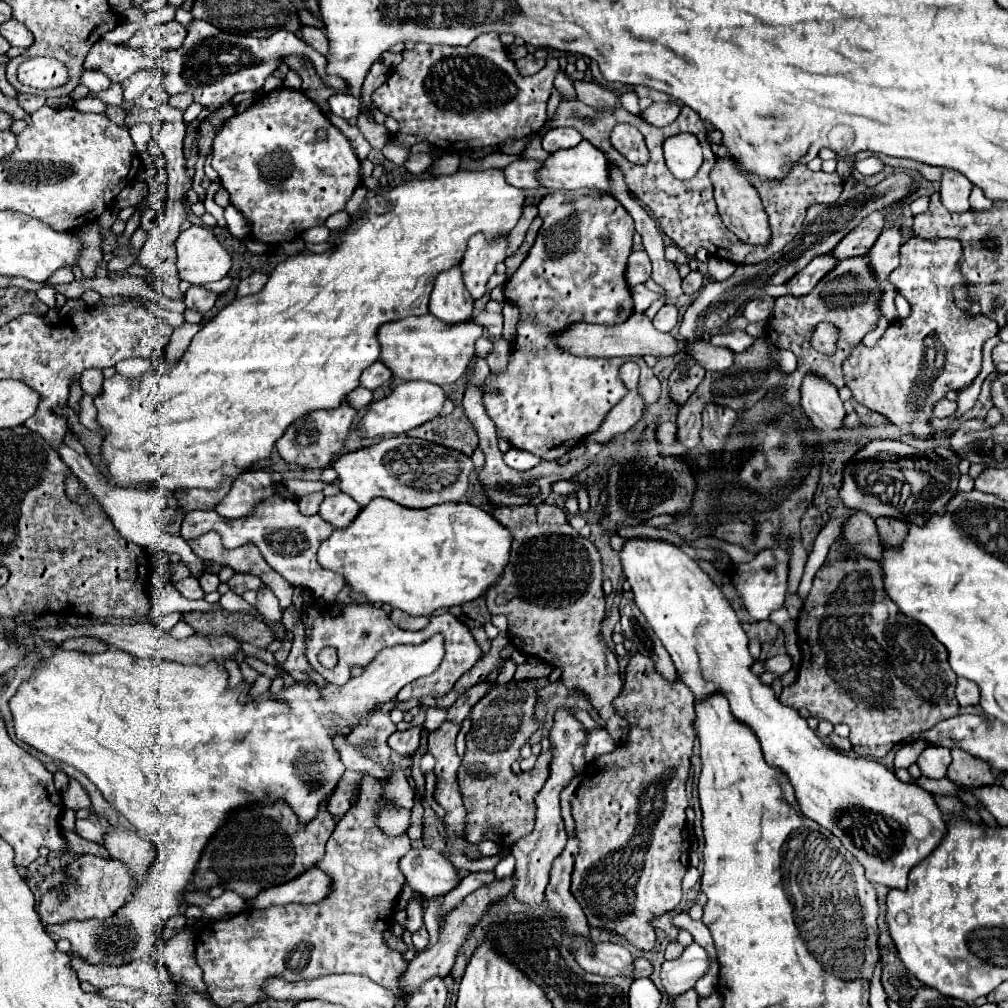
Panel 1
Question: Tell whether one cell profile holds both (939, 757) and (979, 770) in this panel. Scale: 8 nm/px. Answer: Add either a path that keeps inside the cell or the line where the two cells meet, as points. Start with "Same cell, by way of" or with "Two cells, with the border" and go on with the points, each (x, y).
Two cells, with the border (946, 777), (946, 772), (948, 771), (948, 768), (950, 767), (952, 761), (951, 749)

